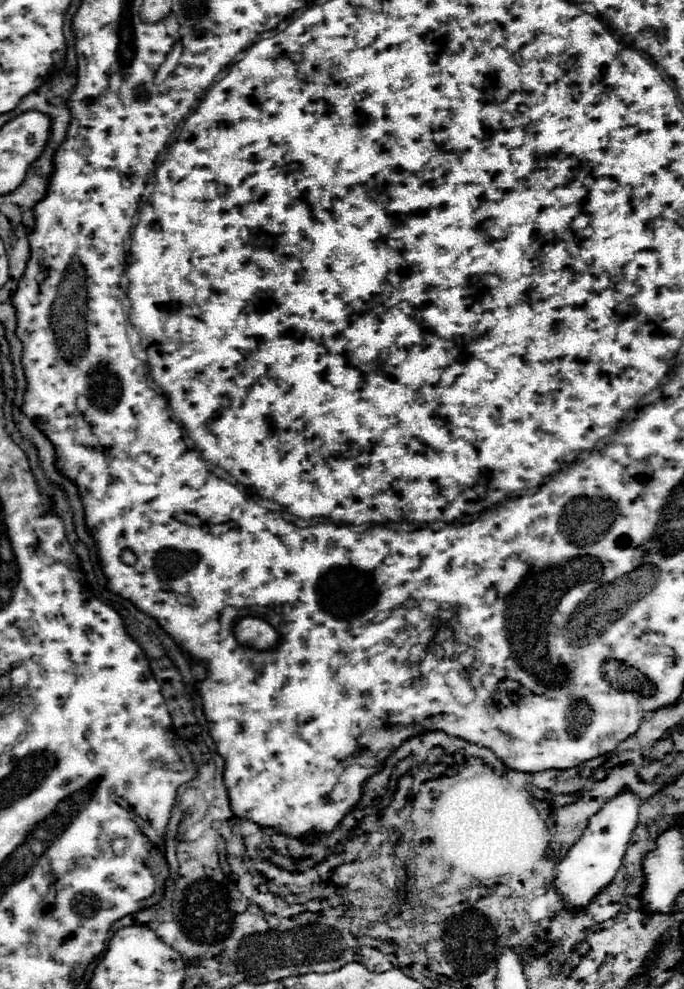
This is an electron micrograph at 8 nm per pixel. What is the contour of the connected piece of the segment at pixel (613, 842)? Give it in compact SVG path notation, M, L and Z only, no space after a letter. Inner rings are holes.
M624 789L612 799L608 799L598 813L594 813L588 819L588 825L580 839L570 847L566 857L556 865L556 887L558 893L570 901L572 909L586 907L616 875L616 871L622 865L622 857L626 853L626 847L630 843L632 831L638 825L638 807L640 799Z

